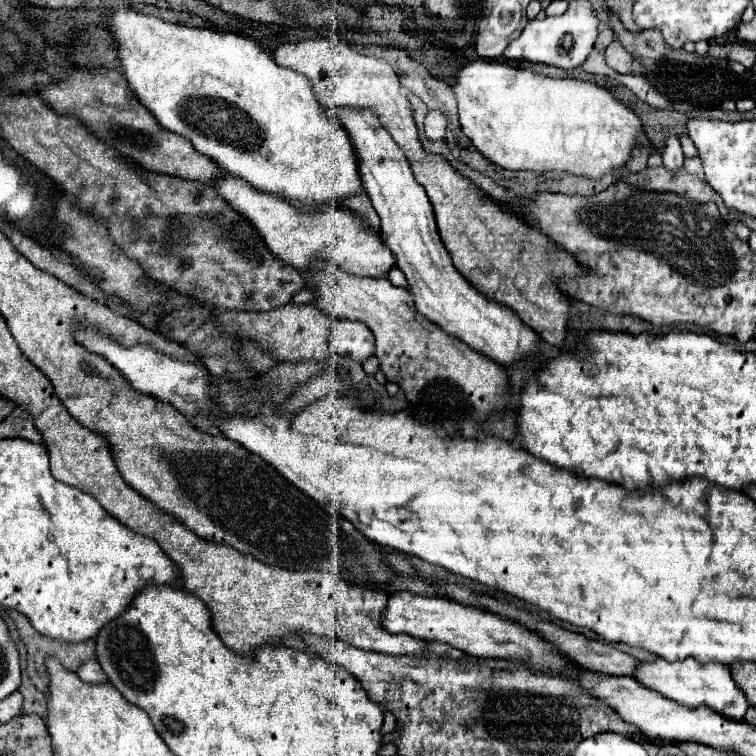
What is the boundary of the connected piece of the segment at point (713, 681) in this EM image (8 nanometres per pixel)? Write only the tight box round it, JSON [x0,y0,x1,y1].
[635,658,749,718]

